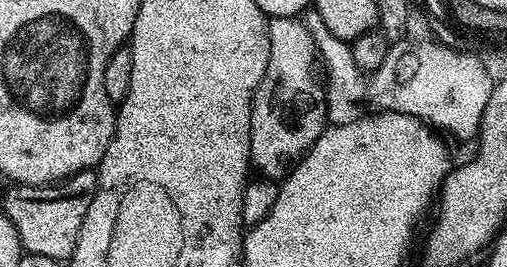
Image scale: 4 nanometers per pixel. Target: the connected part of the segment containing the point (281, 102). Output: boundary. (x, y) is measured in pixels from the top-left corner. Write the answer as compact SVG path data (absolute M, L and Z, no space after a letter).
M276 16L270 20L268 26L268 70L264 70L264 78L260 82L260 86L254 92L254 105L250 108L250 162L255 169L258 168L263 177L275 182L281 181L283 177L289 173L290 169L301 160L302 155L316 142L316 138L320 138L320 134L325 132L328 127L326 118L326 101L324 99L324 88L314 77L314 68L316 72L316 49L314 47L314 35L310 32L310 27L306 25L305 19L298 16Z

